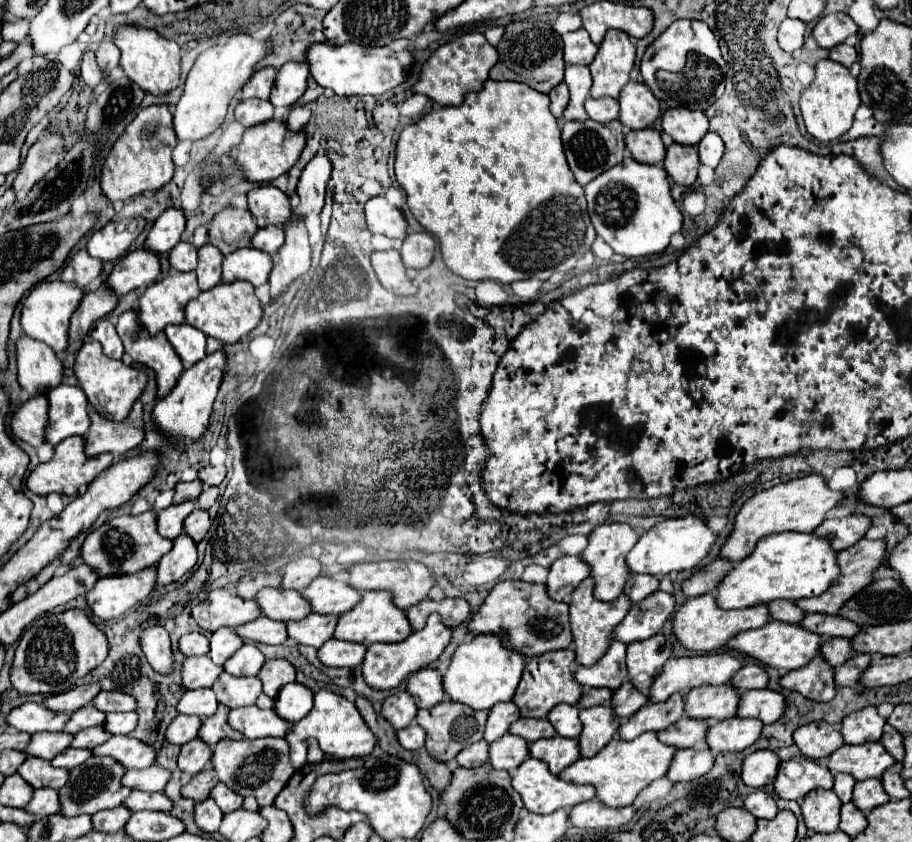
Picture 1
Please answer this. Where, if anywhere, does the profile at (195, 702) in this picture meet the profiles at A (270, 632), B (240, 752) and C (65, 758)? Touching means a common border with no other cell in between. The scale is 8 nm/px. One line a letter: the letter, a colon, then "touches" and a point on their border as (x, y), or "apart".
A: apart
B: apart
C: apart

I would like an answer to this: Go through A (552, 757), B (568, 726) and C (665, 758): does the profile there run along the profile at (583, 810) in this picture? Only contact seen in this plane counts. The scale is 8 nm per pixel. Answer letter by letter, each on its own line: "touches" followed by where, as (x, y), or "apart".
A: apart
B: apart
C: touches (606, 804)

